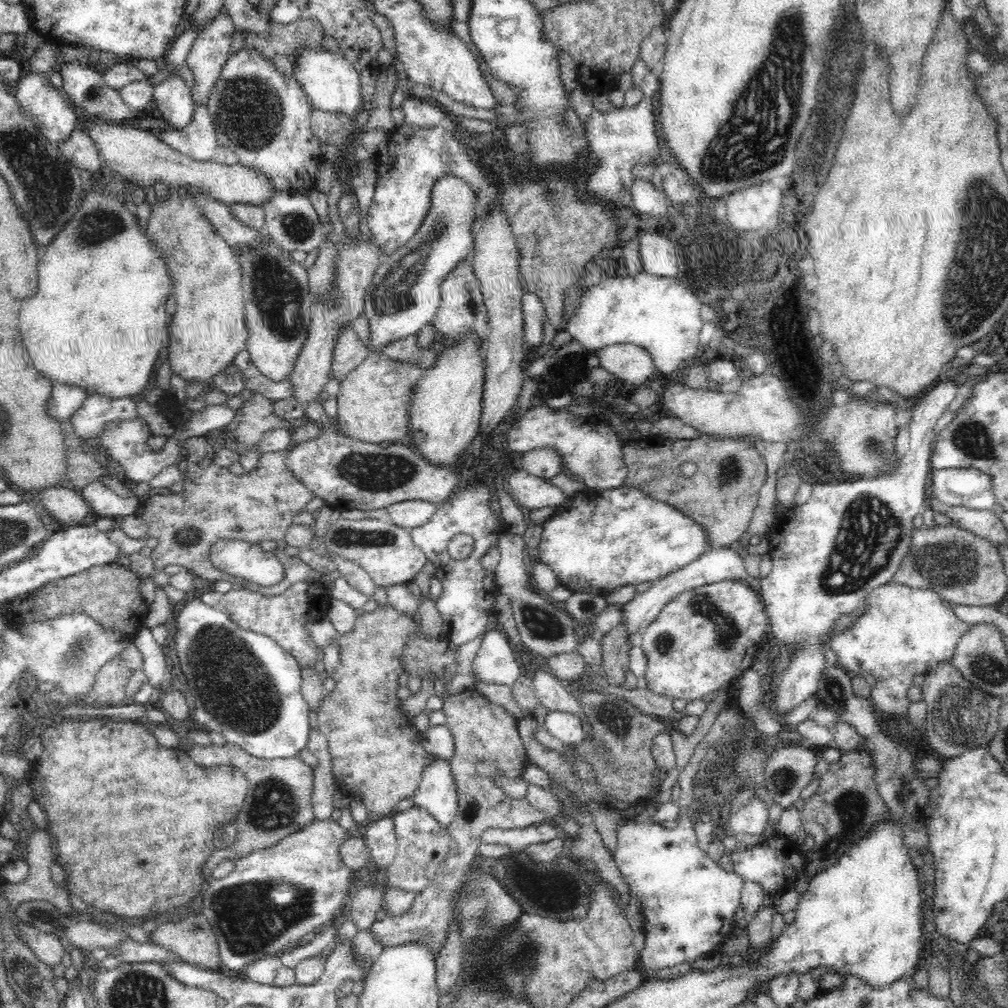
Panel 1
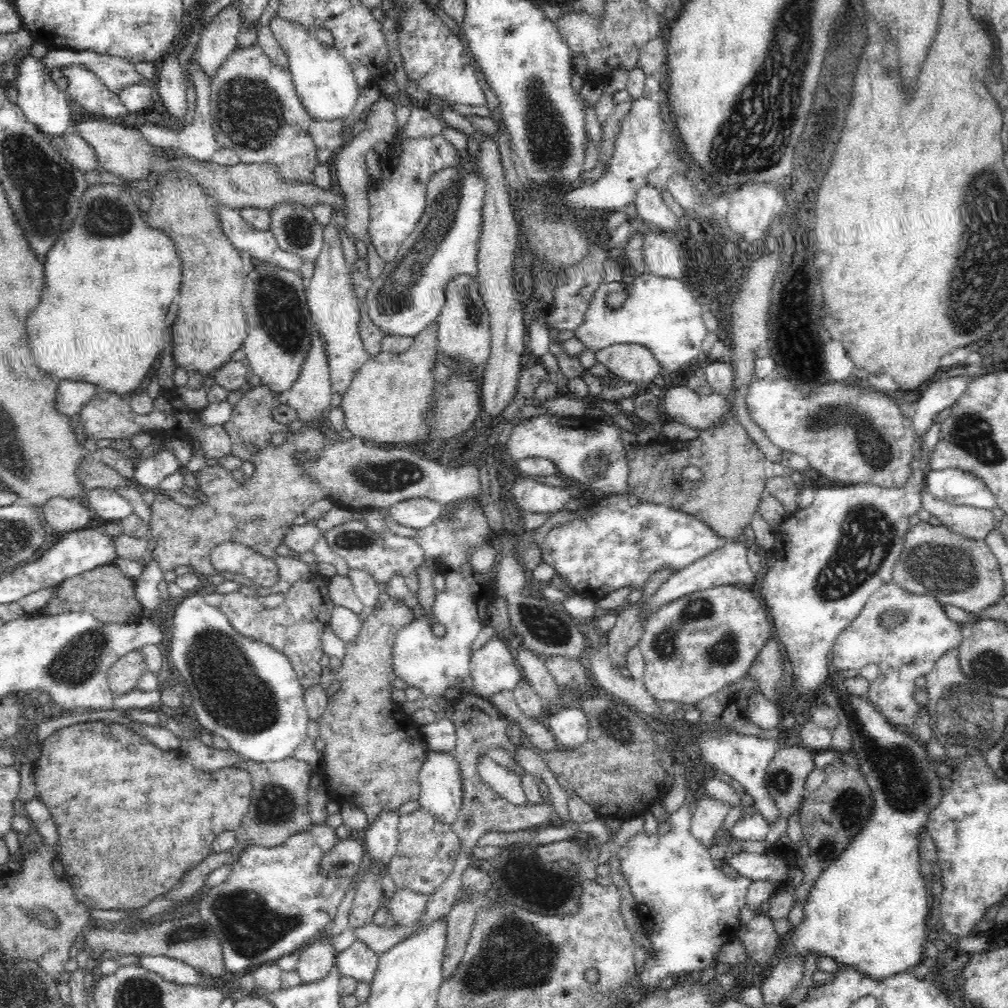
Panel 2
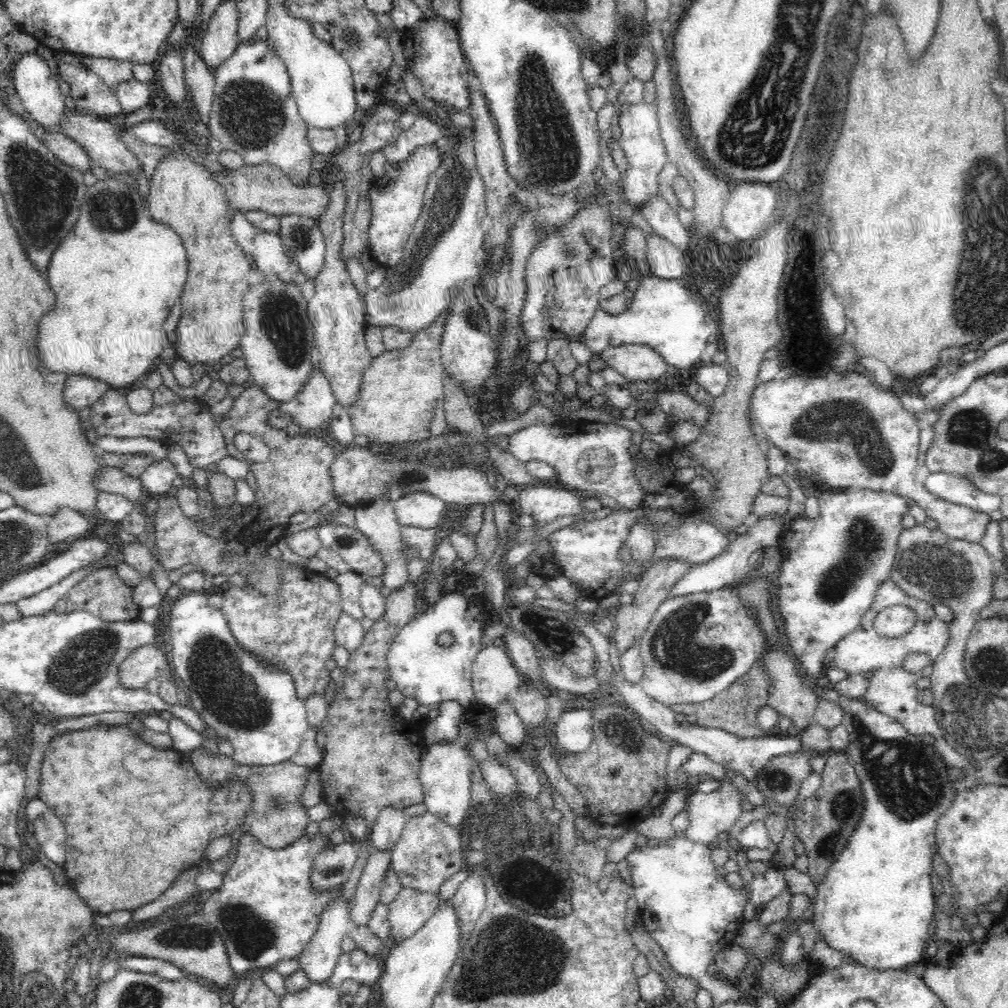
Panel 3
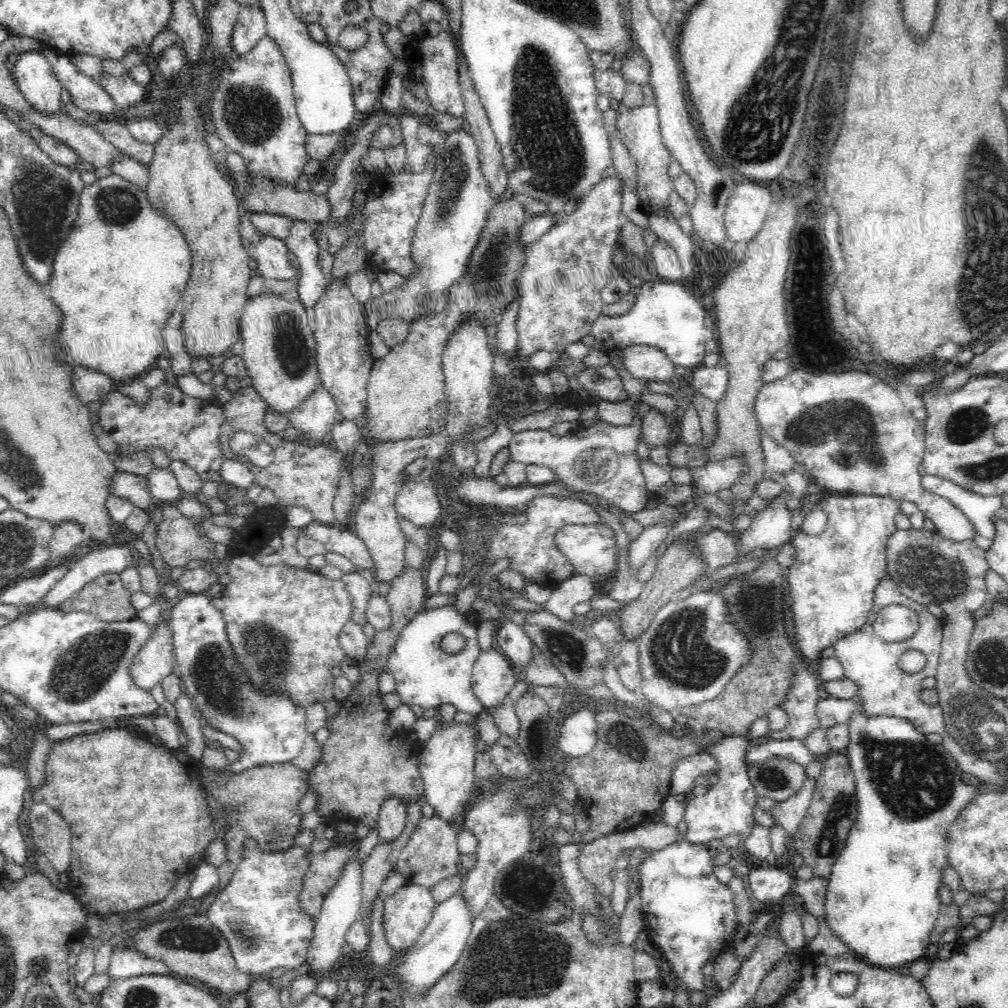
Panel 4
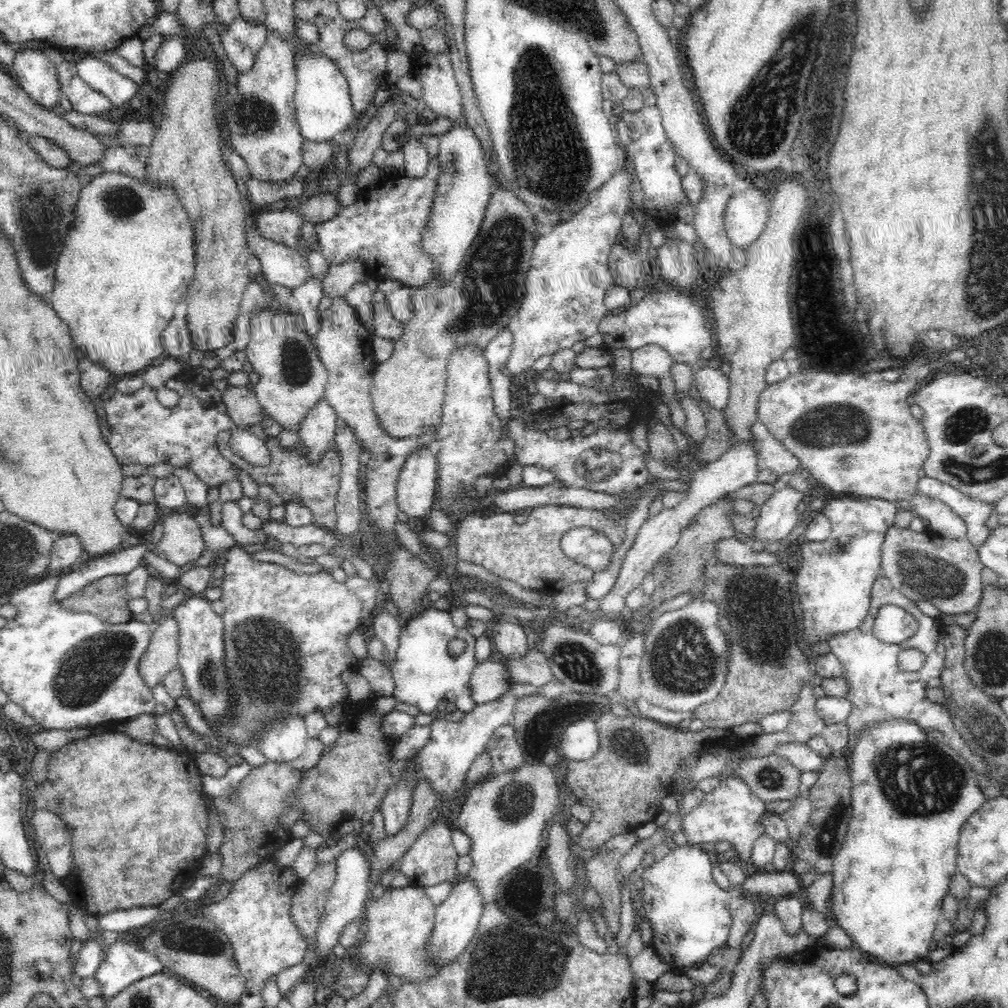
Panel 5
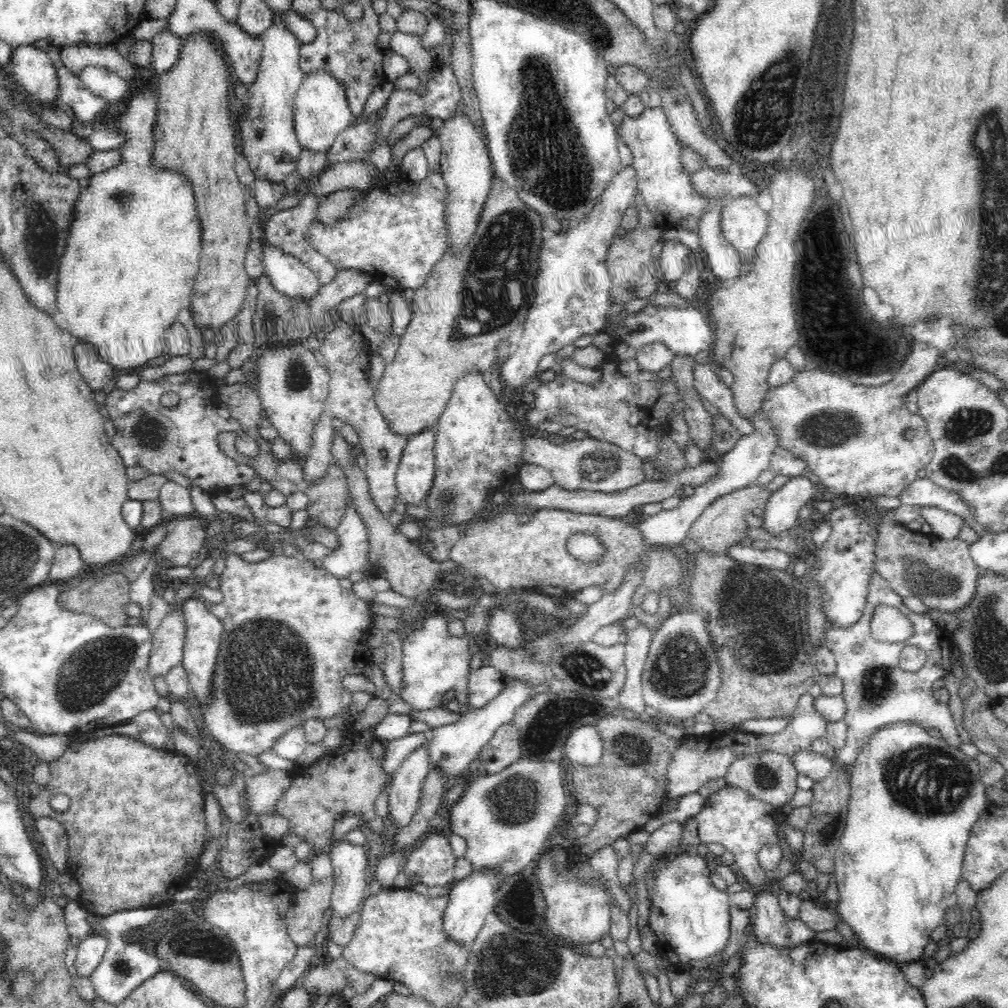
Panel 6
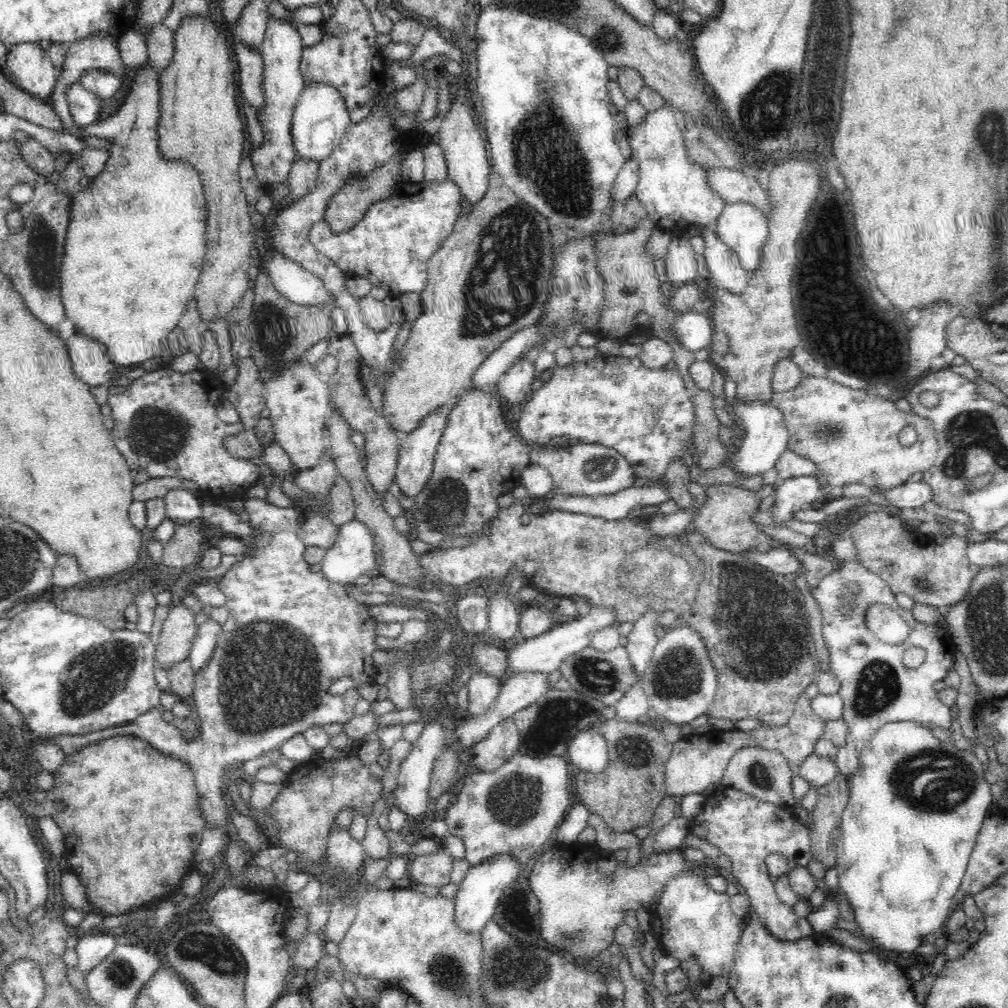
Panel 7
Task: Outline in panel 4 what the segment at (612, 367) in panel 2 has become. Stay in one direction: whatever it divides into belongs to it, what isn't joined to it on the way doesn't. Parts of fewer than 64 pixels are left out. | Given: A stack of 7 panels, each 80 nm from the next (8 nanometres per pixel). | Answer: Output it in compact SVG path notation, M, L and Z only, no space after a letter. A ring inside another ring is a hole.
M630 346L621 349L623 364L637 379L669 383L675 374L675 364L656 347Z

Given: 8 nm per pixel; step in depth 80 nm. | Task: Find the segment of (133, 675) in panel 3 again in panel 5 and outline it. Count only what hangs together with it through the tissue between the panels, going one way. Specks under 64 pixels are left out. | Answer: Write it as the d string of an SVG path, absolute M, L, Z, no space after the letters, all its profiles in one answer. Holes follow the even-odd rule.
M167 613L156 624L148 650L140 660L138 671L146 685L153 689L164 677L178 667L178 621Z

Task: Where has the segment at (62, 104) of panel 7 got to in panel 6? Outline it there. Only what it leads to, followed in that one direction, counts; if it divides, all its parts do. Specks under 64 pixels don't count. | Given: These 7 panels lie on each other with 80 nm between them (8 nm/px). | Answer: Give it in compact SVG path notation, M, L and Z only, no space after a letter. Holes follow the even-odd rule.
M79 43L61 47L61 59L65 67L72 69L76 76L80 76L82 68L86 66L101 66L129 82L135 77L136 66L124 58L114 45L89 46Z

